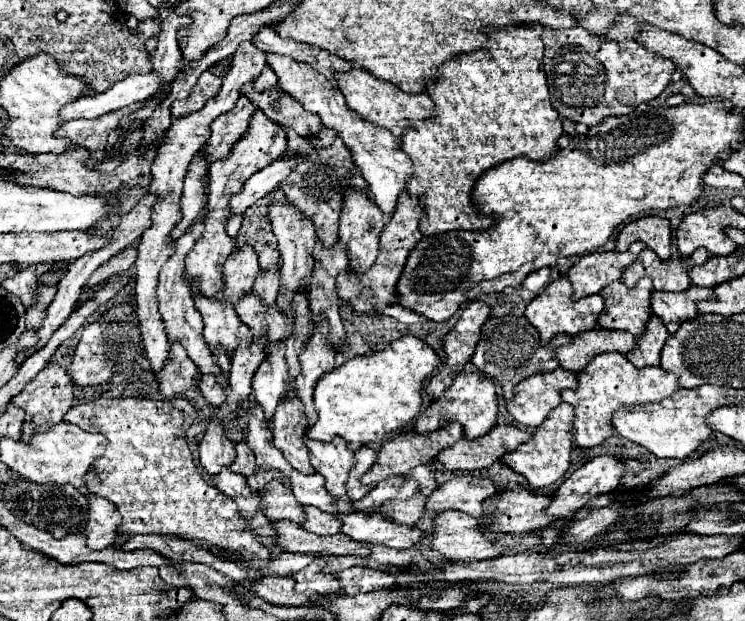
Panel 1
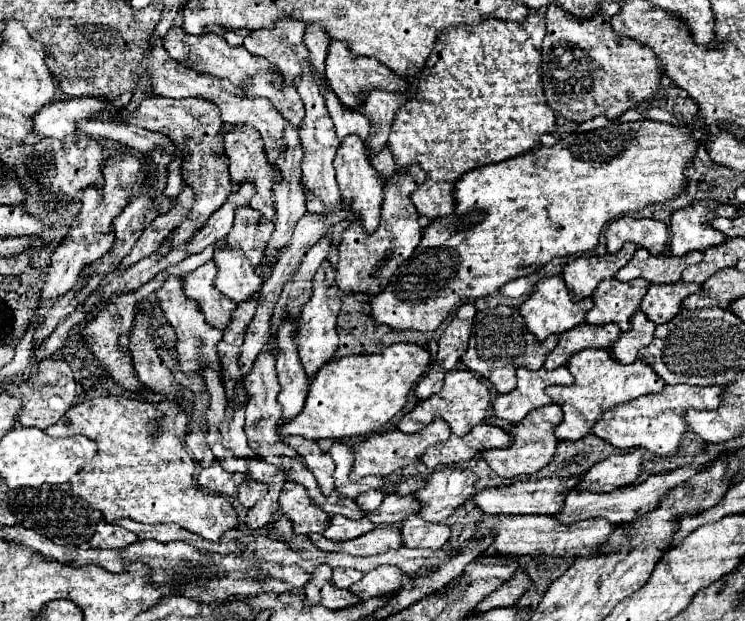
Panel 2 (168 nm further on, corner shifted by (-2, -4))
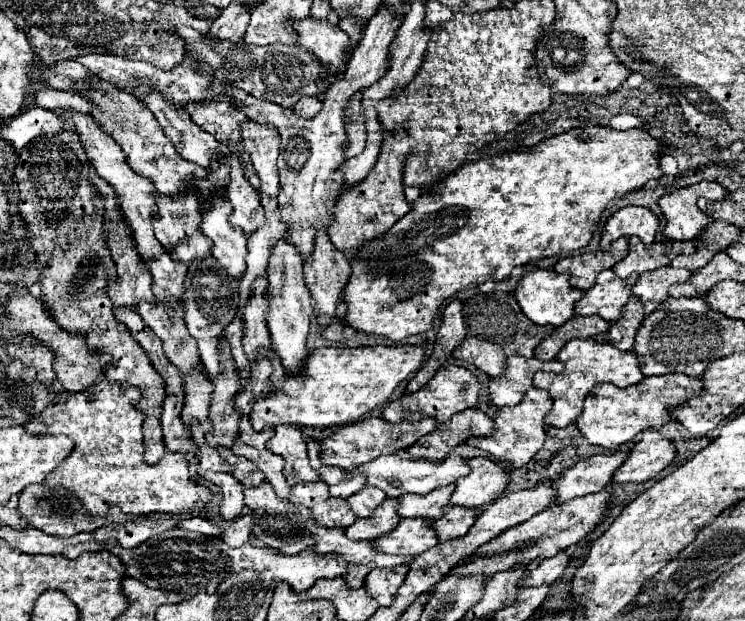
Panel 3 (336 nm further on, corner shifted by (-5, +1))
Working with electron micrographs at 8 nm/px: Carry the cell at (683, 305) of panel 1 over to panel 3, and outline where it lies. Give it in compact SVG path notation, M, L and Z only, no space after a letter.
M659 267L657 271L643 273L633 287L633 295L641 299L645 305L645 313L649 315L655 311L667 297L669 297L669 287L677 283L689 281L691 273L685 269L675 269L675 267Z

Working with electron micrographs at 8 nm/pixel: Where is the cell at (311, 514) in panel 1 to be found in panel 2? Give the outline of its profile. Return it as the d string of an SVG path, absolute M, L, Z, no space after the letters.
M332 516L330 520L330 526L326 528L324 536L328 540L334 540L334 542L342 542L342 540L352 540L352 538L358 538L370 530L374 530L376 524L370 522L366 516L360 518L360 520L350 520L346 516Z

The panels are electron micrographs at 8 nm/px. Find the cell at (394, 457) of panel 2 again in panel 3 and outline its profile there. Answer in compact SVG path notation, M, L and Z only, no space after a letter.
M367 417L363 421L357 421L357 423L349 425L349 427L343 427L335 435L327 437L321 445L323 447L321 457L323 457L325 465L335 465L335 467L341 467L345 471L353 471L355 467L359 467L363 463L369 463L369 461L373 461L381 455L391 455L391 453L397 453L401 449L407 449L409 445L413 445L421 437L433 433L435 429L437 429L437 419L423 419L423 421L417 421L417 423L393 425L393 423L387 423L381 417Z

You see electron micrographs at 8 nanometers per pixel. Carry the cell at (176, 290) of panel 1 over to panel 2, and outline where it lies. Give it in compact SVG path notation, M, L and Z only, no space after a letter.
M150 96L142 100L142 104L138 104L134 112L126 114L124 122L132 122L154 132L164 132L174 140L176 146L190 150L190 154L184 156L184 164L186 164L186 186L194 190L194 204L190 208L190 216L178 226L178 236L174 236L174 246L180 246L182 242L190 240L194 232L202 228L202 224L210 218L210 214L216 212L234 192L228 166L220 158L214 158L224 154L224 136L220 136L224 122L220 120L220 110L216 104L202 98L174 100L174 98Z

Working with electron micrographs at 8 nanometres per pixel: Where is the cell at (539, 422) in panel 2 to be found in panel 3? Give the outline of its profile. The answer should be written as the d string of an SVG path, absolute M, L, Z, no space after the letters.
M529 389L525 393L523 403L519 403L517 407L503 407L495 419L495 433L489 437L471 437L469 445L479 447L487 453L491 453L497 461L511 465L513 469L519 469L523 465L527 465L531 461L531 457L543 447L545 443L545 415L551 411L553 407L553 399L549 397L547 391L541 389Z

